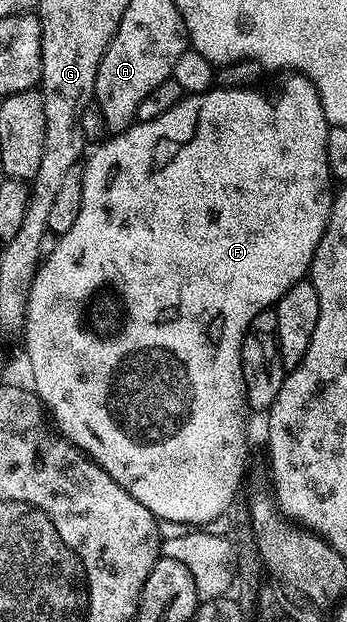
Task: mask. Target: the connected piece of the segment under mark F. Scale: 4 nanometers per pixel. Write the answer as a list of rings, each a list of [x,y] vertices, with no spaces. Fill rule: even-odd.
[[[295,72],[289,73],[285,78],[288,79],[273,94],[259,94],[256,90],[219,90],[219,88],[213,88],[206,91],[205,94],[187,95],[181,98],[177,106],[170,108],[170,112],[162,112],[162,116],[158,116],[154,120],[136,122],[127,130],[113,133],[107,140],[100,142],[93,149],[96,151],[93,154],[91,151],[83,163],[82,208],[78,212],[78,220],[74,220],[70,232],[61,234],[55,239],[56,247],[53,250],[51,247],[47,251],[46,257],[41,261],[40,269],[36,271],[34,276],[34,284],[30,288],[22,339],[24,338],[24,346],[28,349],[28,366],[32,369],[33,384],[31,383],[31,385],[34,387],[35,393],[39,394],[40,401],[44,403],[55,429],[73,446],[84,451],[93,462],[97,462],[127,494],[134,496],[134,500],[138,500],[138,504],[145,506],[159,521],[181,521],[202,528],[208,521],[214,520],[216,516],[233,509],[232,501],[235,500],[236,493],[240,490],[240,481],[244,478],[244,461],[248,458],[248,426],[244,423],[248,401],[244,395],[244,377],[240,363],[242,340],[244,333],[248,331],[248,319],[253,318],[259,311],[269,309],[279,300],[280,295],[288,291],[296,282],[305,281],[306,275],[312,268],[312,257],[318,248],[318,240],[322,240],[322,232],[328,223],[330,205],[328,182],[330,183],[330,175],[327,162],[327,134],[329,124],[314,83],[304,75]]]

